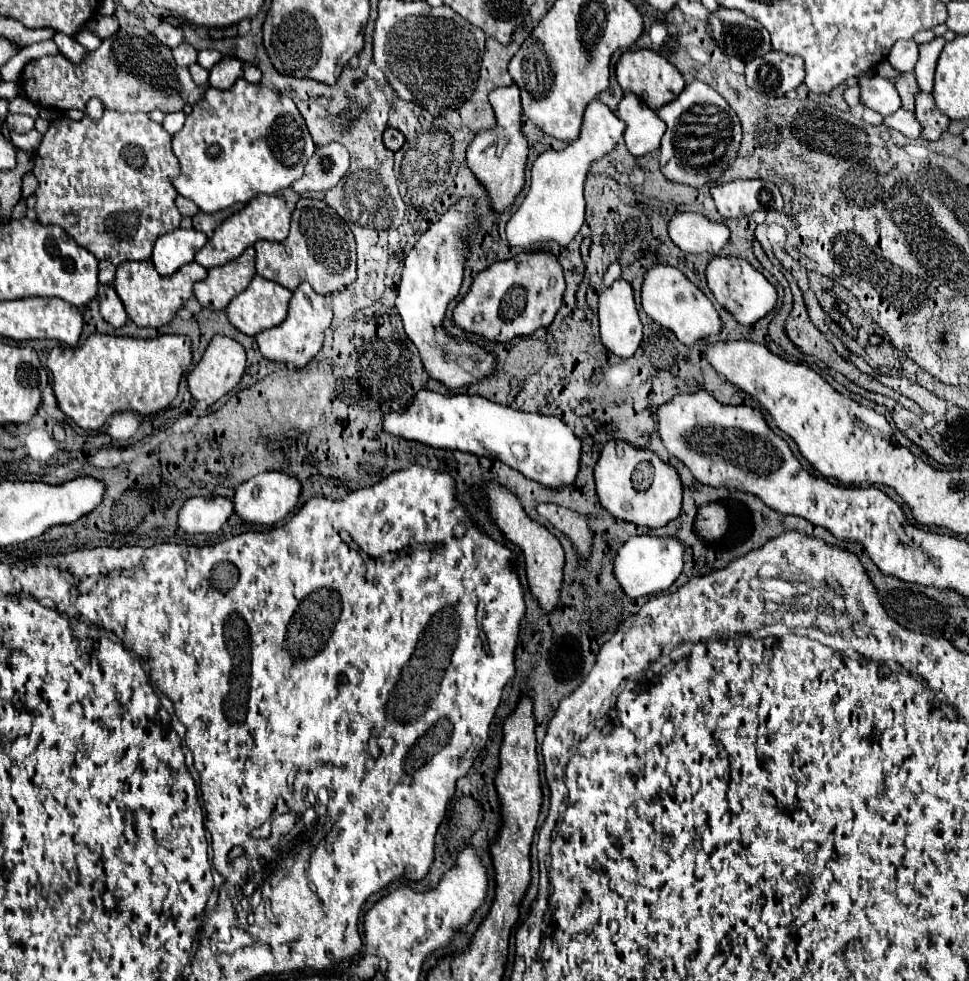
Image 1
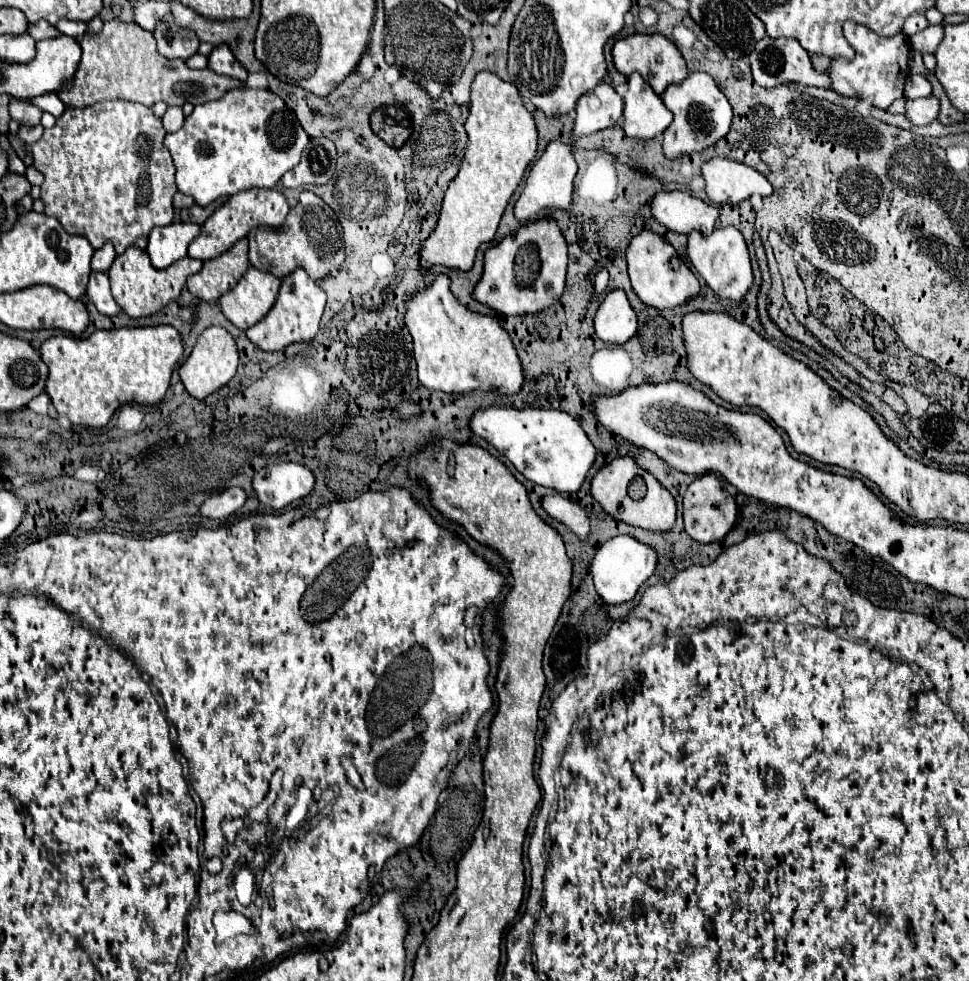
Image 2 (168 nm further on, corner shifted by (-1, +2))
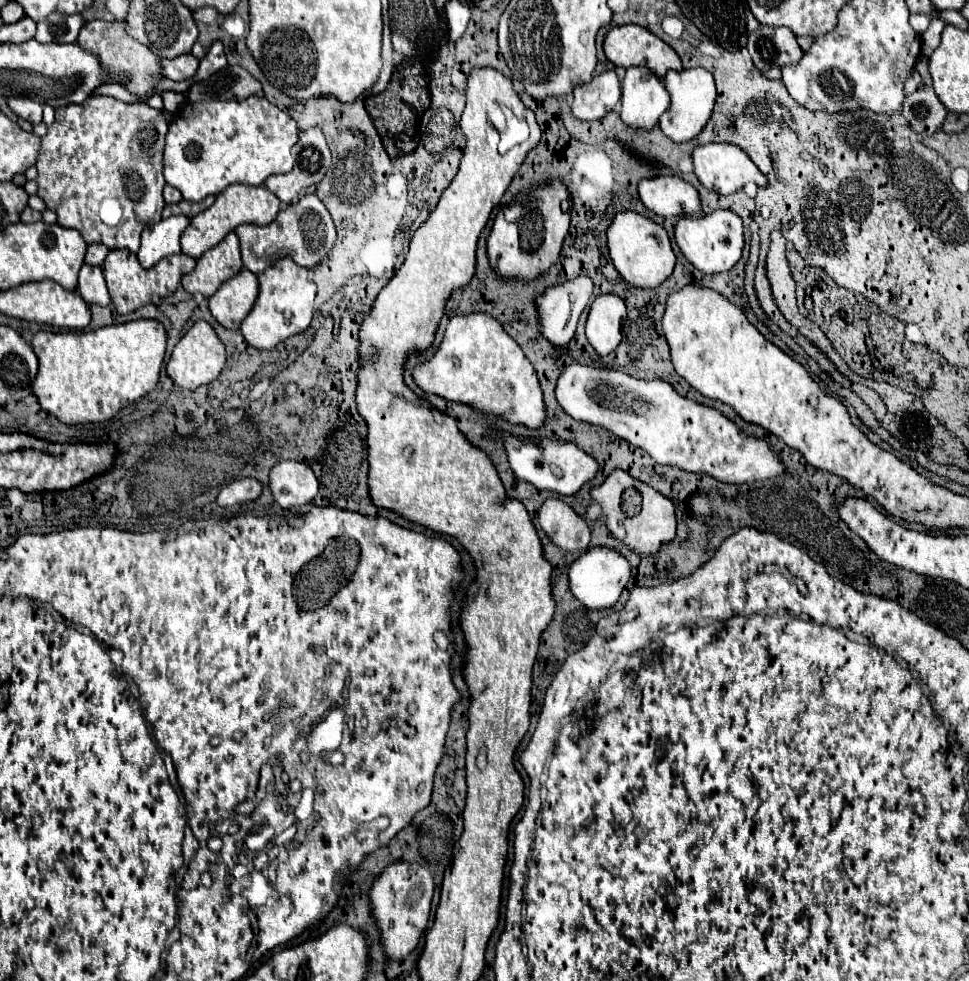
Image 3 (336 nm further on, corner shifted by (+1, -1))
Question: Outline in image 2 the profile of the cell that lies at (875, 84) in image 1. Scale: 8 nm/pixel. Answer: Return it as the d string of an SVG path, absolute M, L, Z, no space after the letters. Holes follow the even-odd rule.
M844 21L844 37L856 51L854 59L834 57L830 61L828 77L830 89L842 97L868 99L878 109L888 109L896 99L904 95L904 81L910 73L908 55L910 55L910 39L906 33L896 33L892 37L876 35L872 29L864 25L856 25L854 21Z

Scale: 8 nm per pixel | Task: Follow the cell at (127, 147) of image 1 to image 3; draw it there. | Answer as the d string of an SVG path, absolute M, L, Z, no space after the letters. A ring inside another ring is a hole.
M112 96L88 98L82 104L70 104L56 110L56 120L48 128L48 134L42 138L38 150L38 196L46 202L46 208L56 212L58 224L62 228L74 228L82 234L86 244L100 242L110 250L126 248L138 252L140 234L146 224L158 222L162 218L162 208L166 206L162 190L166 186L162 174L162 148L168 132L168 124L162 118L160 110L150 108L146 102L128 104ZM104 198L114 198L122 206L122 218L116 226L108 226L100 220L100 202Z

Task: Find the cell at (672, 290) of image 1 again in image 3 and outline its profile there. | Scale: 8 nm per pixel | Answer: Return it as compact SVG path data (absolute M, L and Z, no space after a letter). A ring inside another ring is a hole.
M618 212L618 216L614 216L612 226L608 228L608 250L616 270L630 286L656 290L674 272L676 256L672 252L666 230L642 214Z

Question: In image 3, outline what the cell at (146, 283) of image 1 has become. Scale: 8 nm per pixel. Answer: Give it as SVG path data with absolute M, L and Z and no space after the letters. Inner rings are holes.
M110 250L110 254L106 256L106 262L102 264L106 282L108 282L108 290L112 296L112 304L120 314L130 314L138 308L150 304L154 296L170 296L178 288L182 276L186 272L192 272L194 268L196 268L194 258L190 258L186 254L176 254L176 256L160 260L160 264L146 270L140 266L136 254L130 250Z

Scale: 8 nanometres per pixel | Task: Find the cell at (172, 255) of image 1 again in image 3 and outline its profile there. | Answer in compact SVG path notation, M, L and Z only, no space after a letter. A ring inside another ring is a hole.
M170 216L156 224L148 224L142 232L138 260L144 268L152 268L166 256L180 254L180 236L190 220L186 216Z

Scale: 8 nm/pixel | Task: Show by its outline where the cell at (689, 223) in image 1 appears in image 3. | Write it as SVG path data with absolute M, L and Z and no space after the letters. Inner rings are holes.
M660 176L638 184L642 204L662 218L702 216L702 204L696 188L678 176Z

